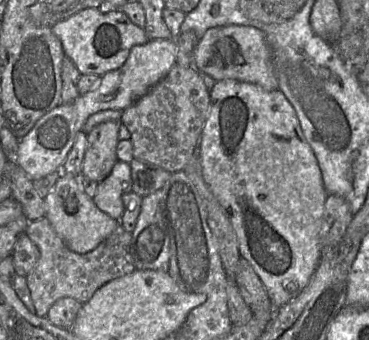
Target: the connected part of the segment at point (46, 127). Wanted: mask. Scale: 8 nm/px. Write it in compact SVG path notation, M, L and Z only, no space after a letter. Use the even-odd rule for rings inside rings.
M150 39L145 44L133 46L125 63L120 68L102 75L95 89L80 94L70 103L59 104L36 122L19 140L16 164L32 180L61 172L77 133L83 129L90 115L107 109L124 111L169 73L176 64L176 58L177 43L174 39Z

